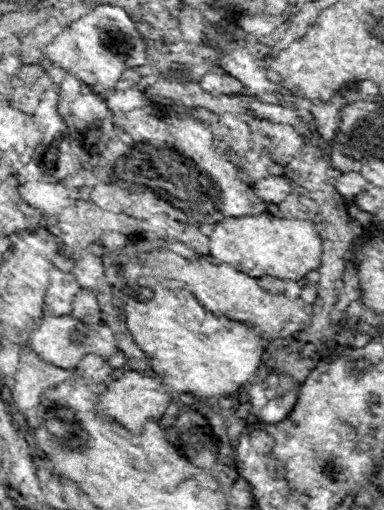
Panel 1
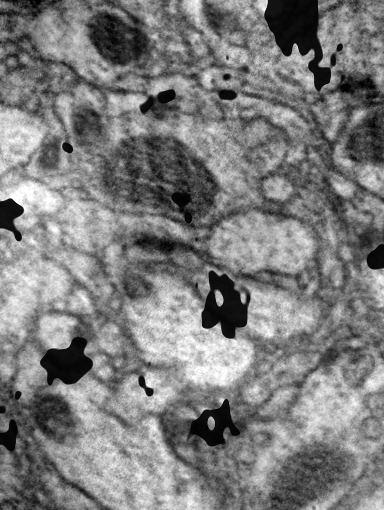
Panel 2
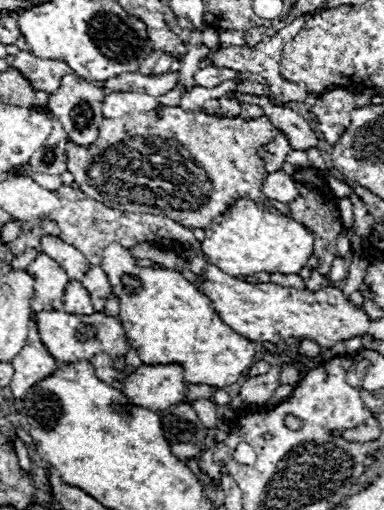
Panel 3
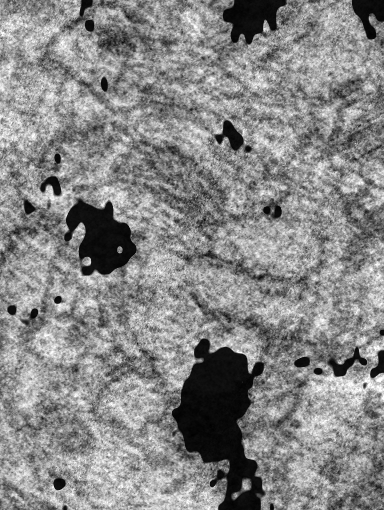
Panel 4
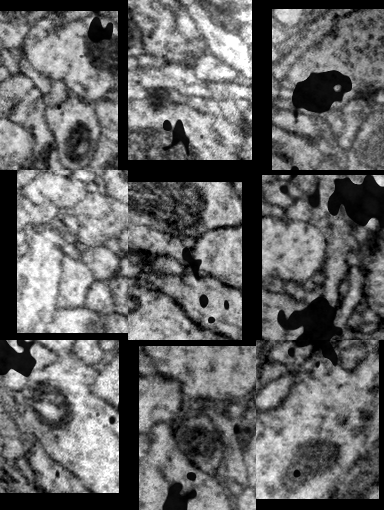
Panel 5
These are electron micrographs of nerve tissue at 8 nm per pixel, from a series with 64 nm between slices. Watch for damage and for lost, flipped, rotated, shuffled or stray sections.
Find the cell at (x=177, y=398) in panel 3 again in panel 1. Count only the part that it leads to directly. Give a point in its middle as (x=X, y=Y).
(x=133, y=398)

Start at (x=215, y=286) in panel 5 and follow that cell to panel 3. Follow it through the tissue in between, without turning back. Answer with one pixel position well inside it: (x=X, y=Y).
(x=267, y=313)

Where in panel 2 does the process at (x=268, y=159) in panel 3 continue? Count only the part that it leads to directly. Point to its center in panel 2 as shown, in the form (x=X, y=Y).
(x=270, y=157)

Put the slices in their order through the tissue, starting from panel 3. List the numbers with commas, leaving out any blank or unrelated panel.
3, 2, 5, 1, 4

